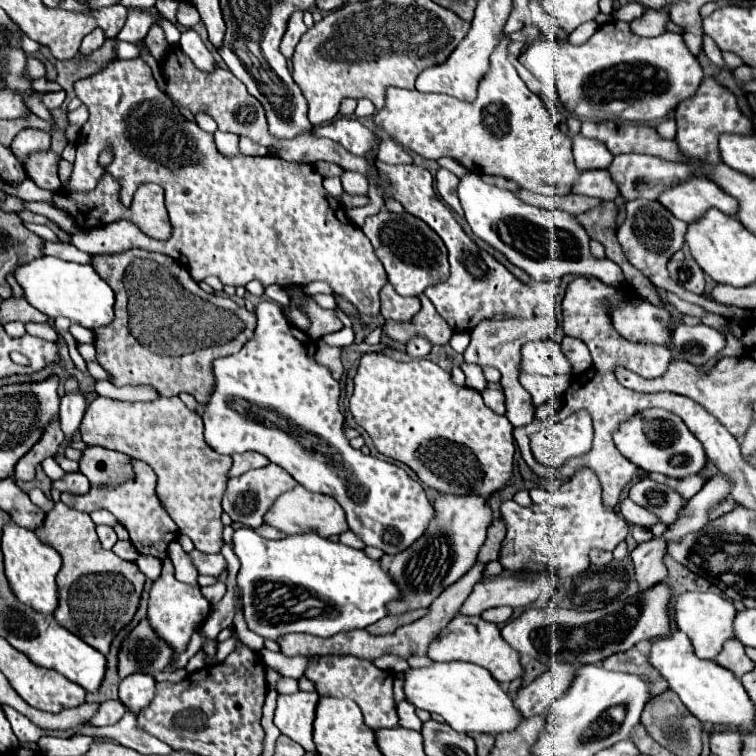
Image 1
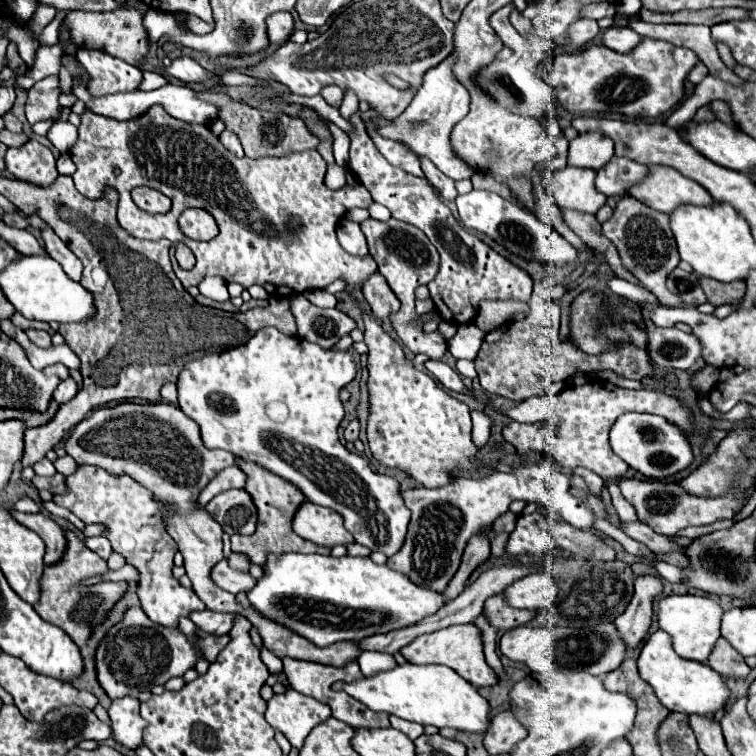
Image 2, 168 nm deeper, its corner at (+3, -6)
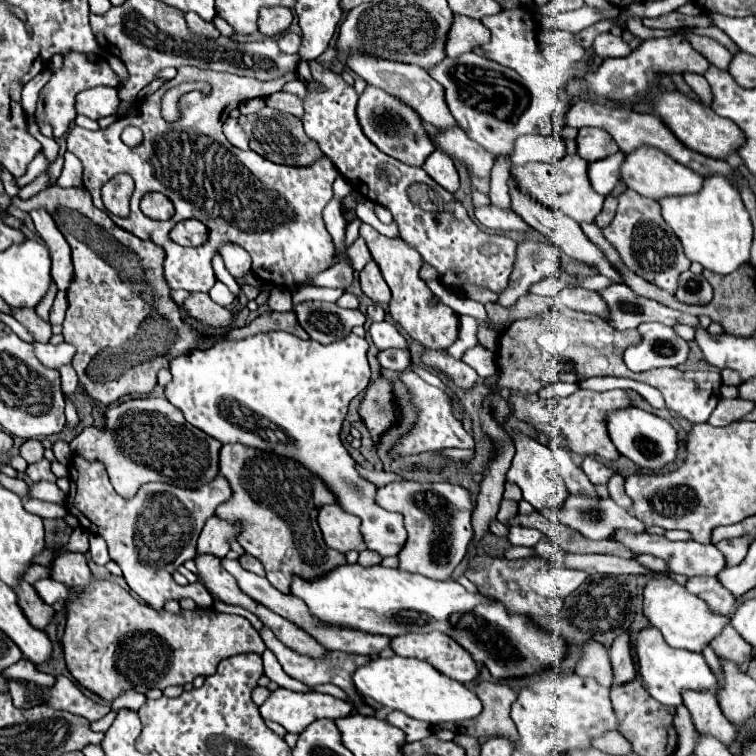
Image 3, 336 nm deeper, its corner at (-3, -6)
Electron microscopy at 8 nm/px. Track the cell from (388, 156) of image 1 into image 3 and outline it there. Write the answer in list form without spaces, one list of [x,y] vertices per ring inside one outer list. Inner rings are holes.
[[[370,84],[366,86],[356,104],[356,118],[362,132],[376,148],[400,162],[406,162],[410,166],[422,166],[424,160],[436,150],[432,140],[428,138],[428,132],[424,130],[424,122],[418,112],[402,100],[390,96],[388,92],[382,92],[382,88]]]

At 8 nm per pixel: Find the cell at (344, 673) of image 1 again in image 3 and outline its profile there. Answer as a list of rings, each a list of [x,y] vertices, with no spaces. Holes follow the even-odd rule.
[[[262,628],[262,630],[260,630],[260,636],[262,636],[266,648],[274,652],[274,656],[278,658],[280,666],[284,668],[284,672],[286,672],[288,676],[292,676],[292,678],[296,678],[296,680],[300,680],[300,682],[306,682],[308,686],[318,686],[318,684],[324,684],[324,682],[330,682],[330,684],[332,684],[332,682],[334,682],[334,684],[340,686],[340,688],[342,688],[342,690],[344,690],[354,702],[360,700],[358,694],[356,694],[356,690],[354,690],[354,684],[352,684],[352,672],[354,672],[356,668],[364,666],[366,662],[370,662],[368,656],[360,656],[360,654],[348,654],[348,652],[332,650],[332,652],[326,652],[322,658],[310,658],[310,656],[298,654],[298,652],[290,650],[288,646],[284,646],[284,644],[272,634],[270,628]]]

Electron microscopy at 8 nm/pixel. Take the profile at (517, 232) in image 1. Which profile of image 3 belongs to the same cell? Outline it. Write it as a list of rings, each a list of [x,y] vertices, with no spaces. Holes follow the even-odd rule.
[[[494,204],[486,208],[476,208],[476,220],[496,232],[508,232],[508,230],[520,230],[520,232],[532,232],[530,226],[520,220],[516,212],[504,212],[500,208],[494,208]]]

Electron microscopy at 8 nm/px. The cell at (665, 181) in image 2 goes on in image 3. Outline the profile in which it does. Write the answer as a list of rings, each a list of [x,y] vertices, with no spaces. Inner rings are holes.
[[[640,146],[634,152],[628,152],[620,170],[622,170],[622,180],[626,182],[630,190],[654,200],[662,200],[672,194],[694,194],[702,188],[702,180],[704,180],[700,174],[696,174],[688,166],[676,162],[674,158],[670,158],[668,154],[652,146]]]

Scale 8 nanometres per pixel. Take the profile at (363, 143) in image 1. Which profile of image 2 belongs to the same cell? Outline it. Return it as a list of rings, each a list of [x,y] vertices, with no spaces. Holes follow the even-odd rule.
[[[346,92],[346,94],[344,94],[344,102],[342,102],[342,106],[340,106],[340,114],[344,114],[344,118],[348,120],[348,118],[352,118],[356,112],[358,112],[358,100],[356,100],[356,96],[352,96],[352,92]]]

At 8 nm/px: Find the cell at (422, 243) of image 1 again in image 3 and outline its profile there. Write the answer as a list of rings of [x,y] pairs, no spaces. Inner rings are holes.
[[[368,224],[360,226],[360,236],[366,240],[366,246],[372,258],[378,262],[382,276],[392,292],[392,300],[388,308],[394,322],[398,322],[414,340],[418,340],[426,348],[448,348],[458,338],[460,316],[442,302],[434,304],[432,292],[418,274],[422,266],[422,258],[418,256],[418,252],[414,252],[414,248],[410,248],[404,240],[386,238]]]

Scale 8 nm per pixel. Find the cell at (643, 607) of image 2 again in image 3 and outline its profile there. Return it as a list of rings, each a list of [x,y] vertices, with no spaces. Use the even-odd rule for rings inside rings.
[[[628,632],[618,636],[610,648],[610,662],[614,670],[614,686],[628,684],[636,678],[634,662],[630,656],[630,646],[628,646]]]

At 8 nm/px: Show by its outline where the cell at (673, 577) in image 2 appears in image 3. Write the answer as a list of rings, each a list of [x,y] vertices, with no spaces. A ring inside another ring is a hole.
[[[706,576],[690,578],[686,590],[700,596],[710,606],[710,610],[718,616],[728,614],[734,606],[734,596],[730,596],[730,592],[726,592],[726,588],[718,584],[718,578],[706,578]]]

